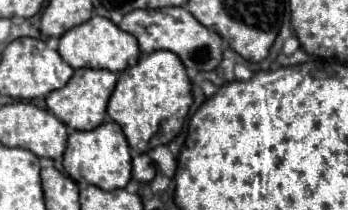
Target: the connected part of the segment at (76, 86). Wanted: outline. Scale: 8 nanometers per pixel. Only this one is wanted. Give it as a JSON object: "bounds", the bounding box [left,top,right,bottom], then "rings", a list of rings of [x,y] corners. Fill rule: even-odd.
{"bounds":[46,68,116,130],"rings":[[[80,68],[74,72],[74,76],[68,80],[68,84],[60,90],[54,90],[46,98],[48,110],[60,118],[66,126],[72,130],[94,130],[104,122],[106,116],[106,104],[116,86],[116,74],[110,70],[92,70],[92,68]]]}

